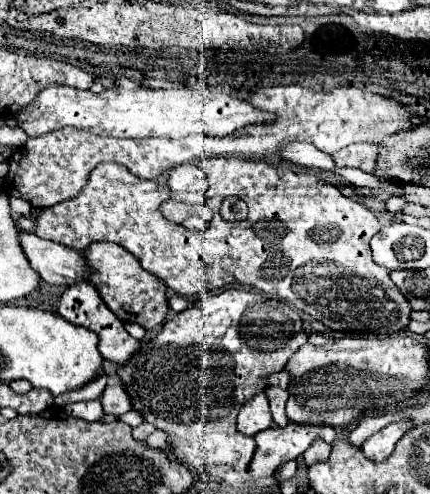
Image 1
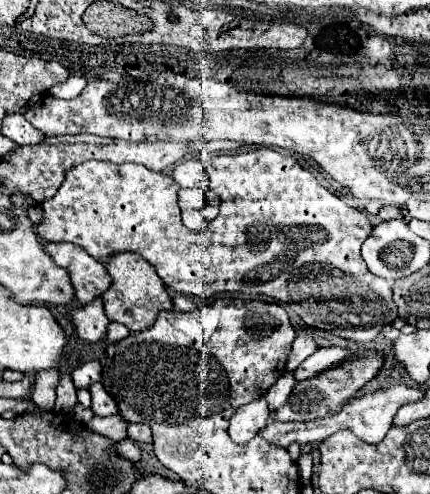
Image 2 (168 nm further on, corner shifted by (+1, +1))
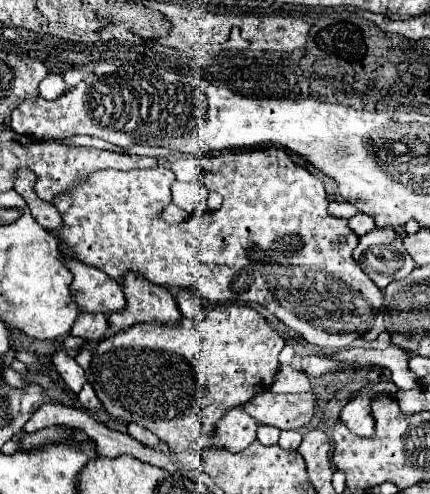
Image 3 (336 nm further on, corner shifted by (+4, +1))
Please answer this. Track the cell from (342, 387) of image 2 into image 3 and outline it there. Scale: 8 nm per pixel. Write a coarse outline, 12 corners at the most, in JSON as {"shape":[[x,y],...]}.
{"shape":[[270,390],[242,404],[258,424],[306,426],[316,398]]}

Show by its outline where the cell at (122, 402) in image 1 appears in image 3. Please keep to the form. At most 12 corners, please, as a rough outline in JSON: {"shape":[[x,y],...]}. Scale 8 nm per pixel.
{"shape":[[88,382],[78,394],[86,410],[102,408]]}

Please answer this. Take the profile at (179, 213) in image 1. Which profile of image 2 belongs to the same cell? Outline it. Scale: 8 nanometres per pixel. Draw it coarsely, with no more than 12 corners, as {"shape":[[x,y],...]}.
{"shape":[[199,188],[179,190],[181,210],[201,210],[205,196]]}

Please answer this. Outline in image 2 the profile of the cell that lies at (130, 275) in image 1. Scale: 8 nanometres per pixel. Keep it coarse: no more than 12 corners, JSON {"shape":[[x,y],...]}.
{"shape":[[117,252],[101,296],[109,320],[141,332],[173,310],[155,268]]}

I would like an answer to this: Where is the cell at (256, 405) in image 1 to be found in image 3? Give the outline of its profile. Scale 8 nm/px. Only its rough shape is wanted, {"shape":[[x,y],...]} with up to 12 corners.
{"shape":[[232,408],[192,452],[242,452],[256,440],[258,422]]}

